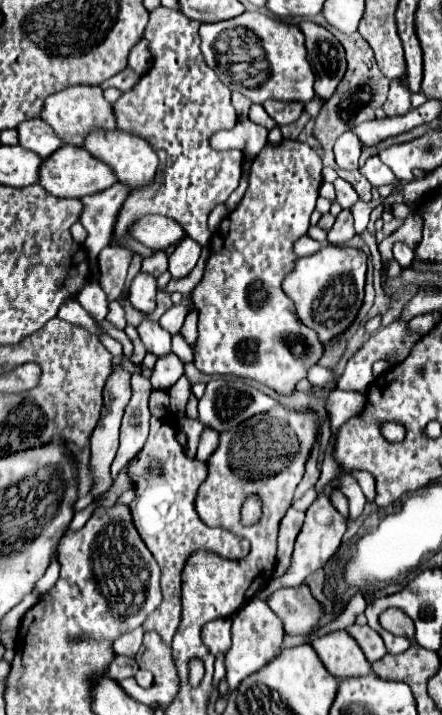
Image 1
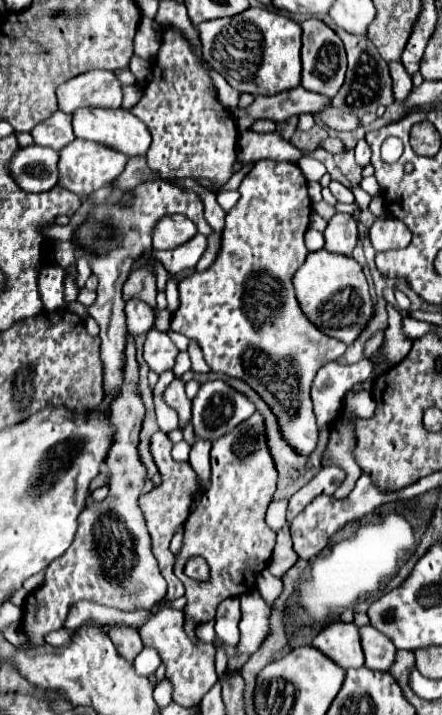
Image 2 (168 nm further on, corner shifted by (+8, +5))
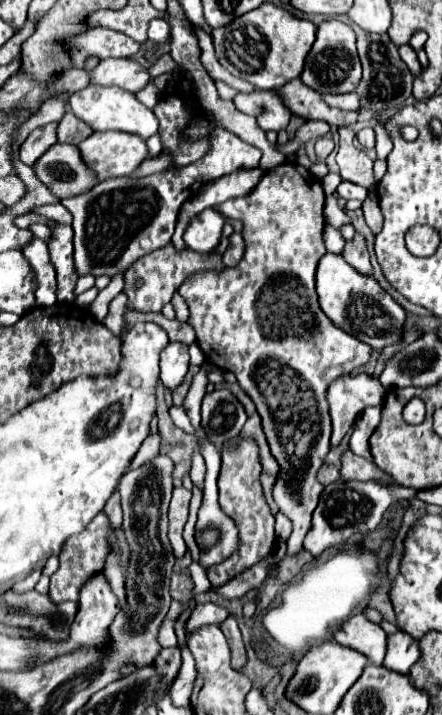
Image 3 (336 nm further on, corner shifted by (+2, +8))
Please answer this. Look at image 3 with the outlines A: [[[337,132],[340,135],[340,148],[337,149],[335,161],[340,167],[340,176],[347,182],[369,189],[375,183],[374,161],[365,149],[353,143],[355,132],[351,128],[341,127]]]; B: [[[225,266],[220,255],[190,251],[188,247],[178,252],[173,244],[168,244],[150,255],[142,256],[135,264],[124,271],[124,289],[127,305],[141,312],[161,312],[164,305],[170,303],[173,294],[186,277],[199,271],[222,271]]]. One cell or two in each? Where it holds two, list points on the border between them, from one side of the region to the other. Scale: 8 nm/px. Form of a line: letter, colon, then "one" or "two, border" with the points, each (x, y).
A: one
B: one

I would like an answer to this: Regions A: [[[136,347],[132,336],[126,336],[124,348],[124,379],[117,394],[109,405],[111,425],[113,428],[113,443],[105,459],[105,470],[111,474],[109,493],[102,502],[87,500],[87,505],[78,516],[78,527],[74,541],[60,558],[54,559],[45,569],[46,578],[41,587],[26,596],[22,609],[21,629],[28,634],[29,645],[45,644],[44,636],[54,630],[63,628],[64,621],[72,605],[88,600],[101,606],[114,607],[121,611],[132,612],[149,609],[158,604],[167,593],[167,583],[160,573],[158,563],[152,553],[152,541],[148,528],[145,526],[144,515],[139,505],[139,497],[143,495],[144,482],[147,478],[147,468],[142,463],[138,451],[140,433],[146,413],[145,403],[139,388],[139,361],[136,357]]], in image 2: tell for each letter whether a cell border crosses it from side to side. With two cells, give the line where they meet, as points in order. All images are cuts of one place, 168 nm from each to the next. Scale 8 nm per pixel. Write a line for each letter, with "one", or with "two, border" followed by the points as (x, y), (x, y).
A: one

